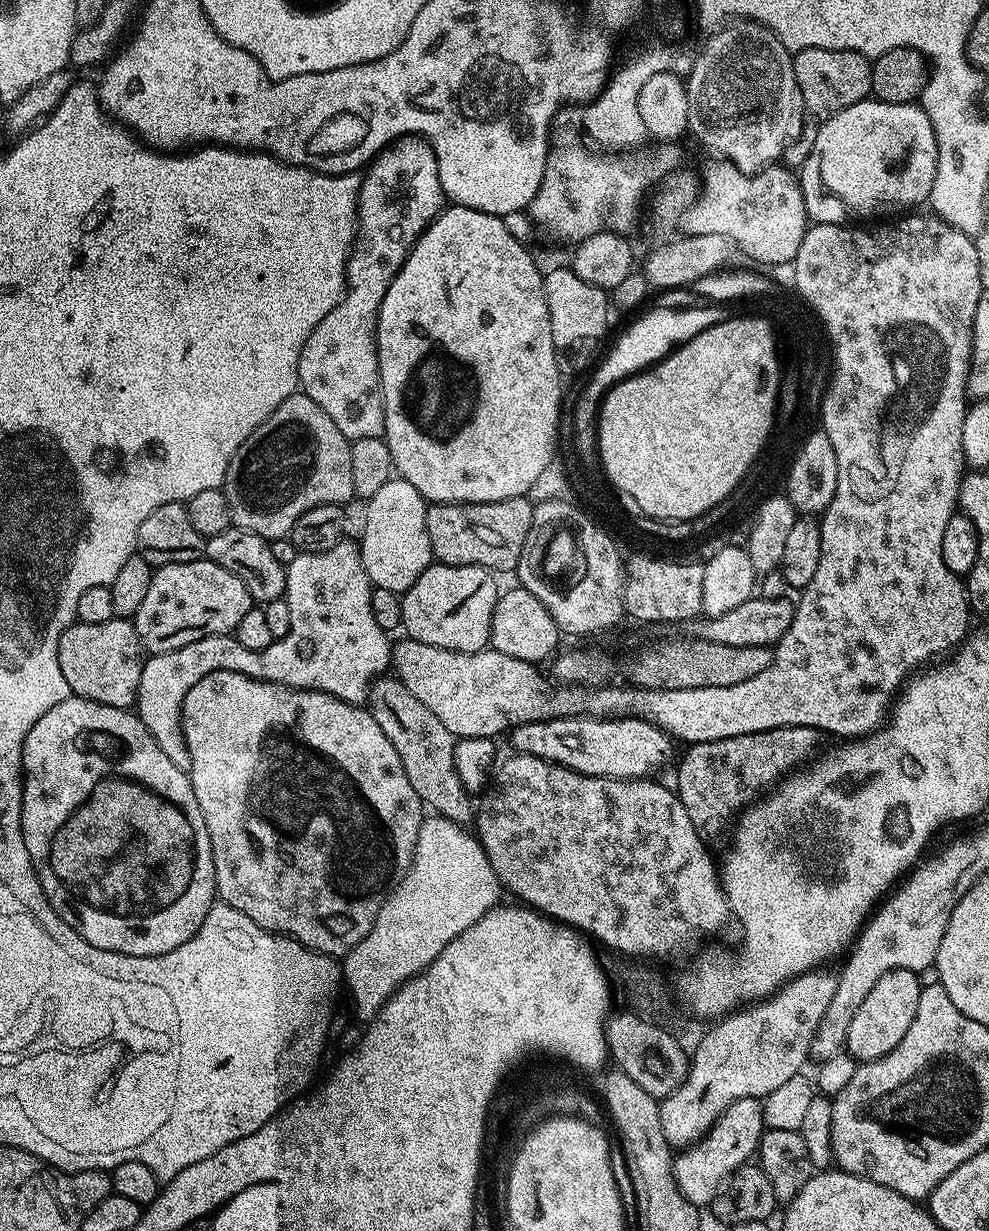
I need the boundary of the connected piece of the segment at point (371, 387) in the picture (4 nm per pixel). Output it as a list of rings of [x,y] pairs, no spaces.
[[[412,134],[397,139],[379,153],[371,168],[372,173],[368,177],[365,175],[360,185],[358,239],[348,261],[348,290],[342,302],[338,302],[338,306],[334,306],[334,310],[330,310],[330,314],[326,314],[326,318],[314,326],[298,358],[298,378],[304,395],[314,398],[314,402],[318,402],[318,406],[322,406],[322,410],[334,418],[334,426],[342,430],[349,442],[384,435],[384,399],[380,393],[376,320],[380,317],[380,307],[389,282],[398,274],[409,250],[415,246],[416,239],[440,215],[446,204],[440,185],[440,169],[434,163],[432,146],[427,139]]]

